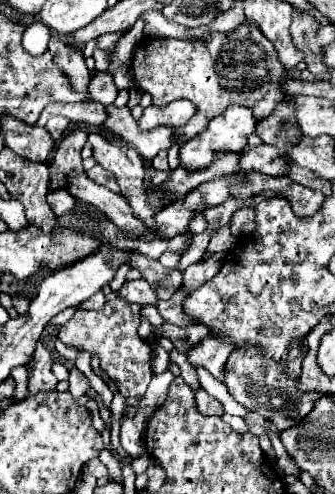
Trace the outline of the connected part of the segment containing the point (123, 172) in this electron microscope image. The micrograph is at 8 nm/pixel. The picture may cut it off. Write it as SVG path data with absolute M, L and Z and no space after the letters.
M89 133L89 143L97 163L103 165L103 169L115 173L119 187L123 189L123 197L129 201L135 217L145 225L151 225L151 217L157 211L147 205L143 157L139 157L139 153L123 139L111 141L101 133Z

